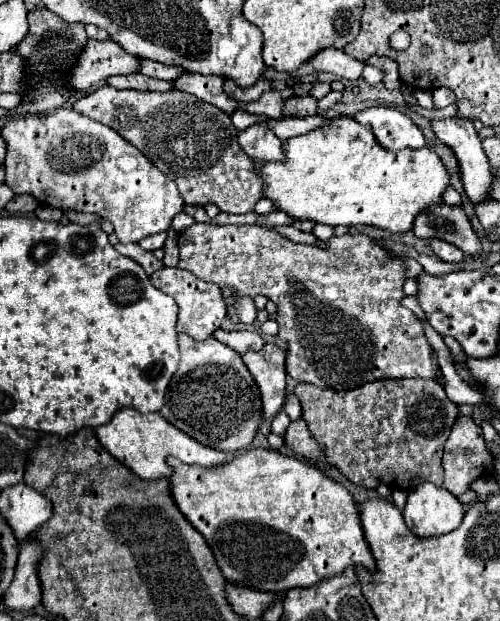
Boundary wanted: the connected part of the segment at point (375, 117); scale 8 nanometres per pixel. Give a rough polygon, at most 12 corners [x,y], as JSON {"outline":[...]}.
{"outline":[[364,108],[368,124],[390,152],[424,146],[420,128],[396,108]]}

